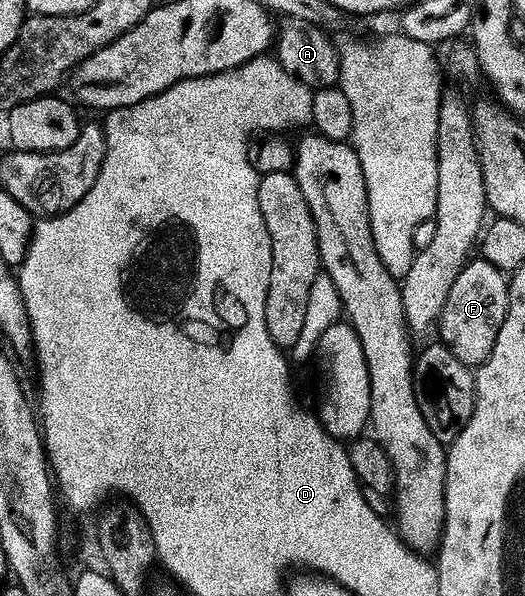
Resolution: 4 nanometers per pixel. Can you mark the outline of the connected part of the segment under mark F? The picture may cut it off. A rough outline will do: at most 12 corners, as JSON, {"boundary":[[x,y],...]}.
{"boundary":[[463,264],[436,324],[441,342],[481,367],[509,304],[507,272]]}

